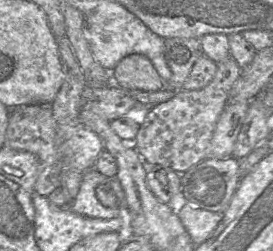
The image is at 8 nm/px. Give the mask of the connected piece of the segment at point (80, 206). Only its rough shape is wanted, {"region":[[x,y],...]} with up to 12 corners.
{"region":[[96,168],[83,173],[77,196],[66,208],[91,218],[124,215],[120,206],[108,208],[95,190],[109,177]]}

